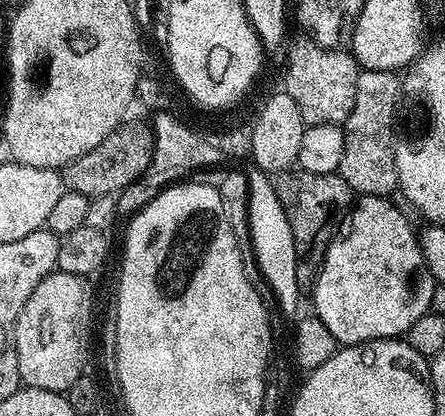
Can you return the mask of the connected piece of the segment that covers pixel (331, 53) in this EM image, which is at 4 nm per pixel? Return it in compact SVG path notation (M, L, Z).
M307 40L303 50L297 51L295 59L287 66L285 92L303 109L303 121L307 126L317 124L337 126L347 121L353 108L360 69L354 54L346 49L318 46L314 41Z

